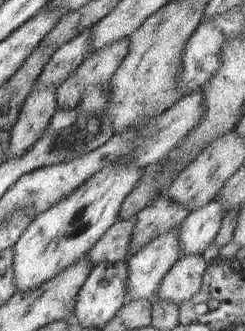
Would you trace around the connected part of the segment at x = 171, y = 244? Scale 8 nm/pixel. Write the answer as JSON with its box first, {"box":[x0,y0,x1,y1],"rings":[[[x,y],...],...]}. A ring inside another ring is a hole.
{"box":[126,228,179,301],"rings":[[[179,228],[165,232],[126,260],[128,301],[152,300],[166,273],[179,259]]]}

